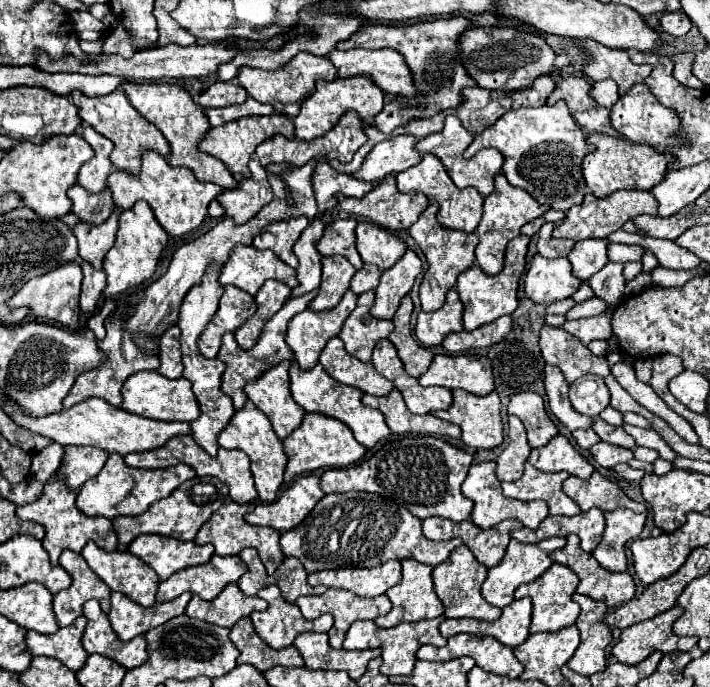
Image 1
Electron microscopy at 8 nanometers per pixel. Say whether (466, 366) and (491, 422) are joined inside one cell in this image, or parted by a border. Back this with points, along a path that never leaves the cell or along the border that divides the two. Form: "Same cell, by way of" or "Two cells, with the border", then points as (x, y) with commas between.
Two cells, with the border (452, 391), (461, 389), (477, 396), (486, 396), (494, 391)

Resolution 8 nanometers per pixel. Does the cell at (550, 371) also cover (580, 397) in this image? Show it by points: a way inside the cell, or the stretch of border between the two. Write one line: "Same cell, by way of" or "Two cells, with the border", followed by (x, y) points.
Two cells, with the border (570, 385), (568, 397), (571, 406), (573, 406), (573, 408), (579, 414), (593, 417)

